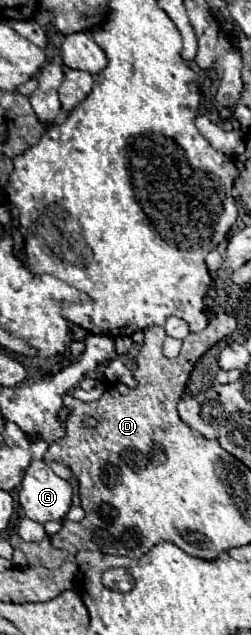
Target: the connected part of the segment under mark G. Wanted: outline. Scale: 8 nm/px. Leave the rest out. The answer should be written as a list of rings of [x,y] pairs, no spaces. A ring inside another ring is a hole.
[[[32,459],[18,489],[18,501],[36,523],[62,521],[72,505],[72,487],[66,479],[60,479],[50,465]]]

